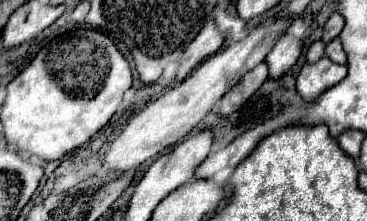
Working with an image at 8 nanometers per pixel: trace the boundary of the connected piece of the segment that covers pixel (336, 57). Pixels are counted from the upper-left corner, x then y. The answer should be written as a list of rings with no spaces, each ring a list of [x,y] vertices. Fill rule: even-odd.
[[[335,37],[335,41],[329,41],[327,47],[325,47],[325,55],[333,61],[333,63],[339,63],[343,65],[345,63],[345,51],[341,47],[341,41]]]

